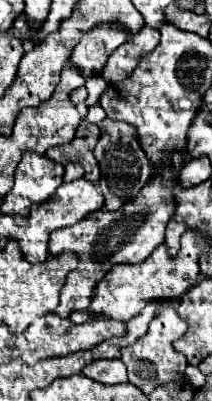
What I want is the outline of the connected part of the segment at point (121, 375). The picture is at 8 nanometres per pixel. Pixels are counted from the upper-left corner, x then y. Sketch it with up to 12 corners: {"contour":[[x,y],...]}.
{"contour":[[96,360],[84,374],[102,384],[128,382],[122,360]]}

